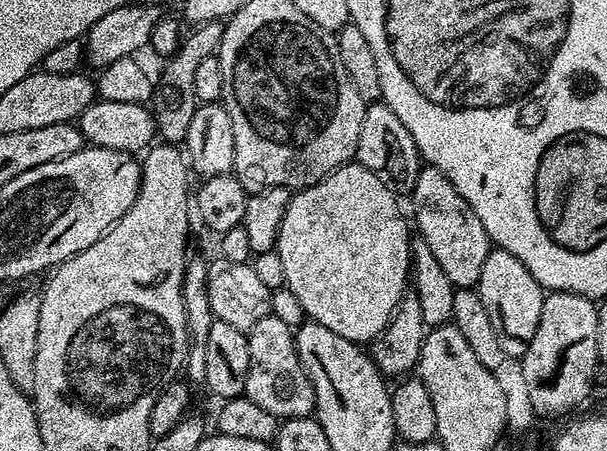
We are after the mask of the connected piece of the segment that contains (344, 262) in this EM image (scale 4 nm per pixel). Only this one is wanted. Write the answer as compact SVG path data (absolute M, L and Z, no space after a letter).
M351 162L344 165L343 168L328 173L326 177L310 188L295 191L291 195L290 205L284 214L284 222L280 226L276 251L280 254L280 262L284 265L286 287L296 294L305 315L313 323L328 326L328 330L332 330L332 334L340 334L340 338L348 338L354 344L366 346L381 336L386 327L390 325L390 320L397 312L403 296L407 295L408 285L412 280L412 269L410 267L412 233L410 233L409 226L406 225L405 218L402 217L402 208L398 204L401 204L399 197L395 196L392 190L388 190L388 186L384 186L384 182L380 182L380 178L376 178L376 174L372 174L372 170L368 170L363 164Z

